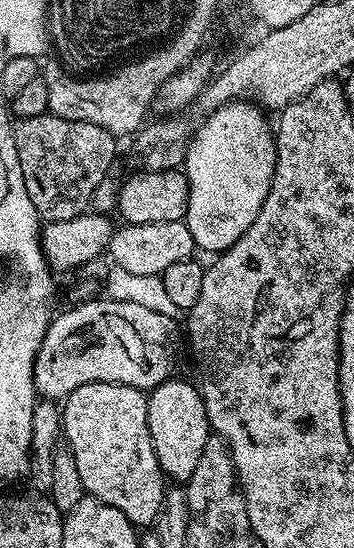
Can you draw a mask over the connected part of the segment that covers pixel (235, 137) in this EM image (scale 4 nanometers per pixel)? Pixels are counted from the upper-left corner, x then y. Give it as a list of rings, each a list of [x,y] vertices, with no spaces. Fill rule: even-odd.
[[[234,101],[212,112],[209,119],[196,132],[192,132],[188,147],[185,148],[183,170],[189,182],[189,200],[185,224],[191,229],[191,237],[198,248],[212,253],[225,251],[247,229],[251,229],[251,221],[259,217],[259,209],[263,209],[263,201],[269,192],[269,186],[275,173],[275,157],[277,156],[277,140],[274,128],[265,120],[266,112],[260,106],[249,101]]]

